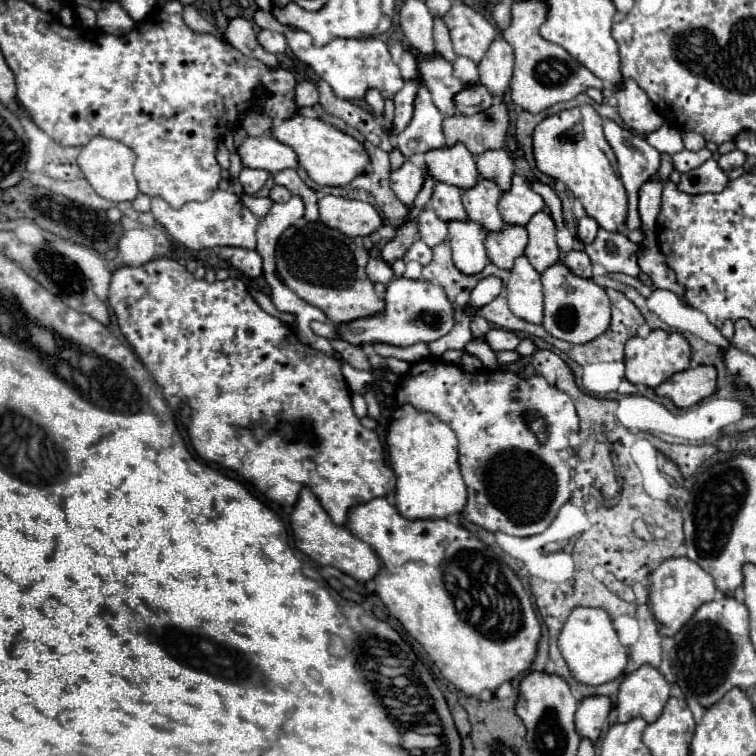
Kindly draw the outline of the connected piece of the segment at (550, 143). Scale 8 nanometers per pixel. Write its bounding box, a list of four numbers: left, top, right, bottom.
[534,105,628,233]

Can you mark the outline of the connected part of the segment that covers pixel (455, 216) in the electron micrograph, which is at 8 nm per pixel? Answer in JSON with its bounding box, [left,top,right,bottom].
[432,183,466,221]

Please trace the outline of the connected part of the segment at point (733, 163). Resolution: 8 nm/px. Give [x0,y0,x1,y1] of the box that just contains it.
[718,149,746,173]

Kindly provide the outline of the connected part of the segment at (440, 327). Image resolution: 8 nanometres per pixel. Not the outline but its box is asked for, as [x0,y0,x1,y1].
[312,277,454,347]

